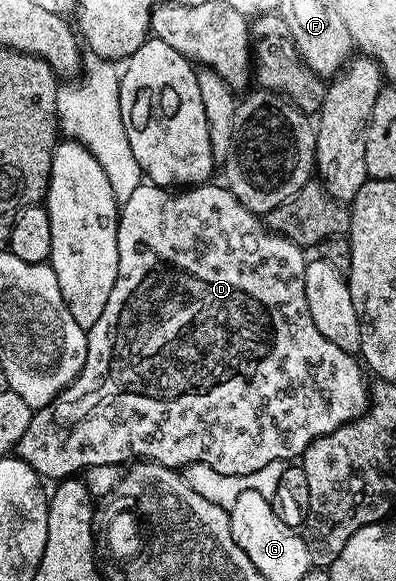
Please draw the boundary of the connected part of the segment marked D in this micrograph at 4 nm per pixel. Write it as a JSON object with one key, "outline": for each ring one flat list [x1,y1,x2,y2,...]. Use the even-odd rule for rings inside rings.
{"outline":[[144,182,137,186,137,190,133,190,133,194,129,194,127,200,122,201,119,209,119,225,117,226,117,258,119,259,117,262,117,282,113,282,113,290,109,294,109,302,105,302,105,310,101,310,101,318,97,318,97,322,93,322,89,326,85,364,81,366,81,370,75,380,68,385,64,392,59,393,44,408,38,409,32,415,29,422,29,430,25,430,25,434,21,434,17,445,19,459,23,463,28,464,31,470,44,481,51,480,50,482,58,482,64,478,74,477,80,470,85,470,89,466,101,466,102,464,122,465,124,463,123,460,128,459,127,461,130,461,132,458,153,460,156,464,163,464,166,468,176,470,182,469,189,464,202,462,213,466,213,470,217,470,221,474,233,474,234,476,247,478,251,472,257,471,259,467,265,466,266,463,275,464,276,462,281,462,279,460,291,462,296,458,302,457,303,451,311,445,312,440,316,436,324,436,367,411,369,380,363,377,363,372,365,373,364,365,352,353,341,350,341,346,337,346,337,342,329,342,329,338,325,338,325,334,321,334,321,330,317,330,317,326,313,322,313,314,309,314,309,302,305,298,305,270,307,269,308,257,305,255,304,249,300,248,298,244,293,243,289,238,282,236,279,232,272,231,256,213,250,212,222,183,215,183,204,182,188,187,186,190,172,190,167,186]]}

